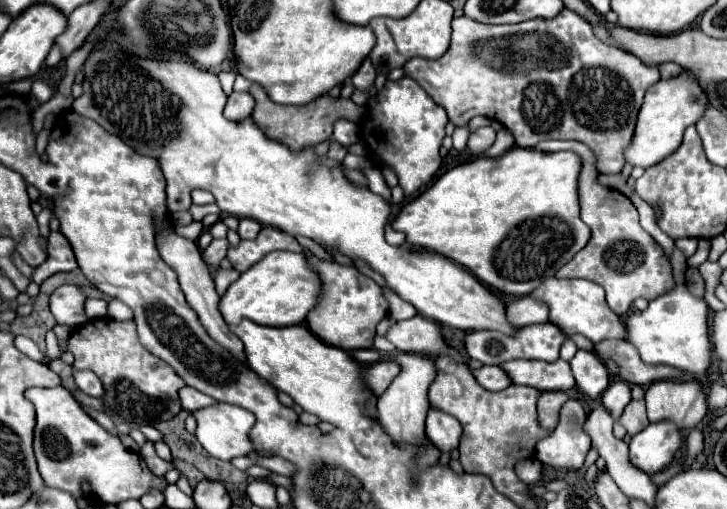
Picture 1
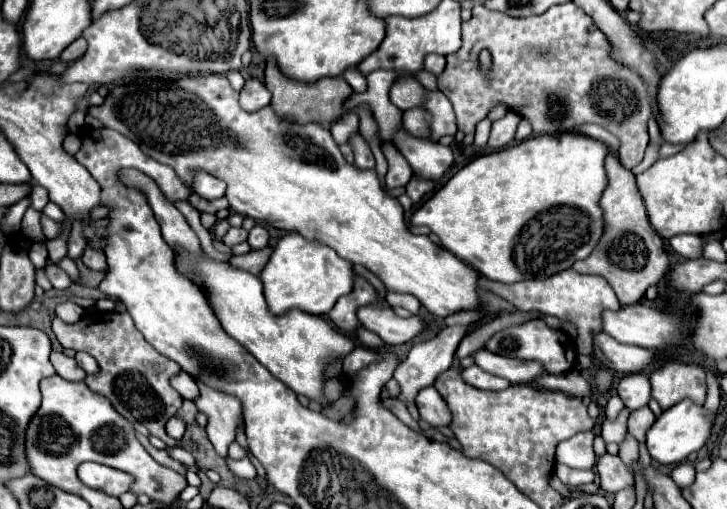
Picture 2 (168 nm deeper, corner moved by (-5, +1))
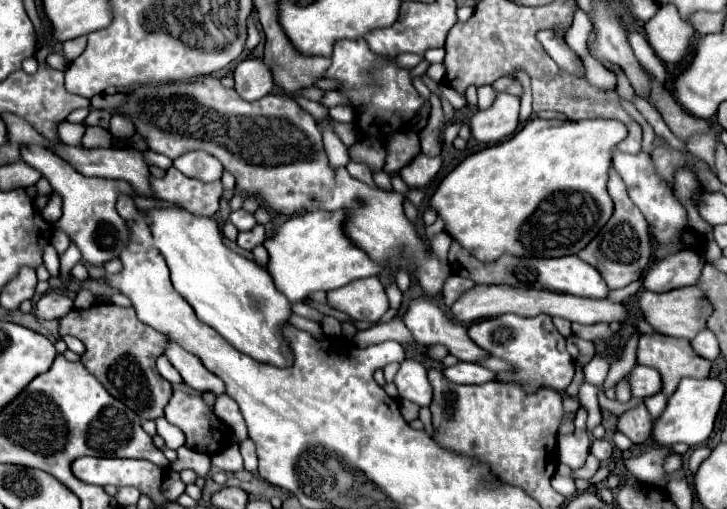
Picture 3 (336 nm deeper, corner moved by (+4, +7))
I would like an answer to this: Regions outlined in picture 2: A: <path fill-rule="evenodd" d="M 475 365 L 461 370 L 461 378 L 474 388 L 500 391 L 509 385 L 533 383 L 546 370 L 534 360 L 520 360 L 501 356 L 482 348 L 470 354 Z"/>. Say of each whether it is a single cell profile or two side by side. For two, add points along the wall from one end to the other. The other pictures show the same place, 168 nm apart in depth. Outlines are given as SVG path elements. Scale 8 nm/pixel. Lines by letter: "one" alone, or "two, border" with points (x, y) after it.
A: two, border (475, 365), (503, 377), (510, 384)

